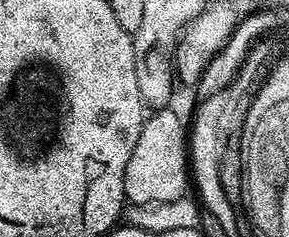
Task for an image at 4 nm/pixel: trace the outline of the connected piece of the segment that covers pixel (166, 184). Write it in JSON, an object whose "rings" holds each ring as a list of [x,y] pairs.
{"rings":[[[167,106],[151,111],[142,121],[140,138],[136,138],[136,150],[132,150],[132,158],[128,158],[124,178],[124,190],[130,204],[172,202],[187,195],[188,128],[172,109]]]}

